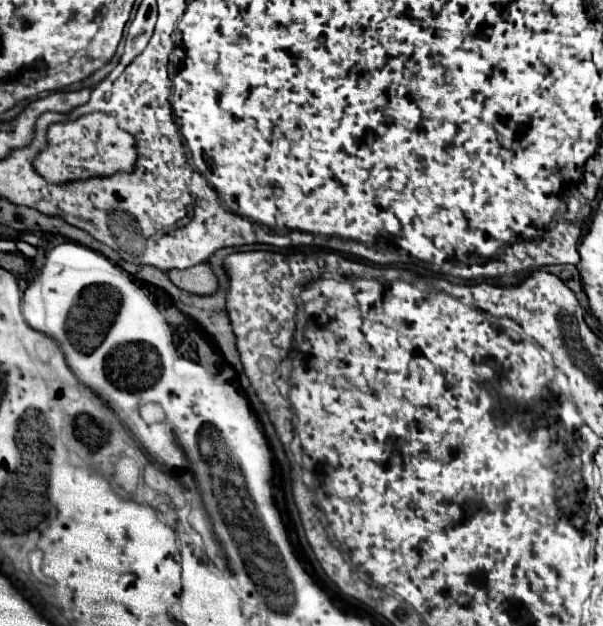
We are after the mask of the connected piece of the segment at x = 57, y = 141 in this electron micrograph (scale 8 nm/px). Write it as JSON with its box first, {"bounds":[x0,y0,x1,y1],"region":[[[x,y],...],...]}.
{"bounds":[34,113,136,181],"region":[[[104,113],[82,115],[80,119],[52,125],[48,129],[48,147],[34,159],[36,171],[48,181],[88,179],[90,175],[110,175],[130,171],[136,159],[134,137],[122,131],[116,121]]]}

